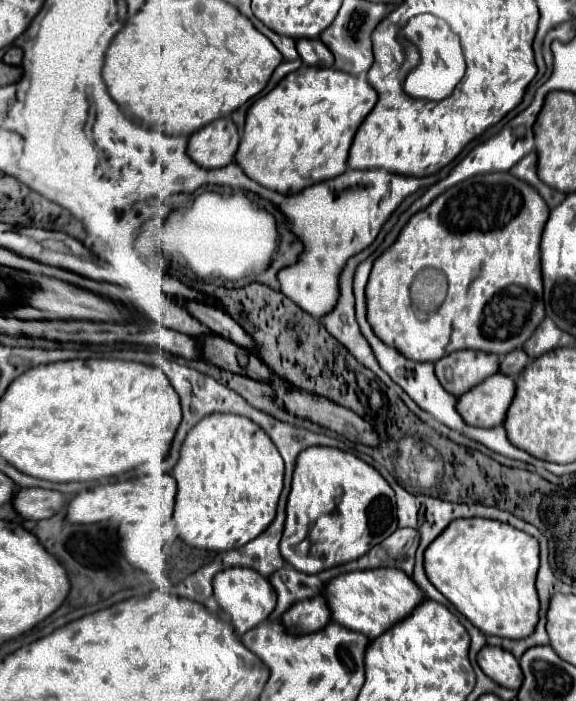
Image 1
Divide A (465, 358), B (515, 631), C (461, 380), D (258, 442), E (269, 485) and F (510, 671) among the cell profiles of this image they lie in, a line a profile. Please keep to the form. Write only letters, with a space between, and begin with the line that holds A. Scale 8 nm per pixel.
A C
B
D E
F

